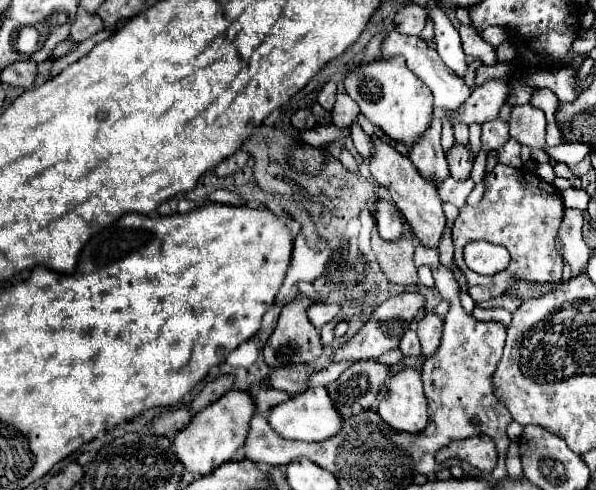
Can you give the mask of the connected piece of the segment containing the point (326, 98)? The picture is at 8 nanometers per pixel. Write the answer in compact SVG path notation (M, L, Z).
M329 81L319 91L317 102L327 111L331 111L334 107L337 94L337 85Z

